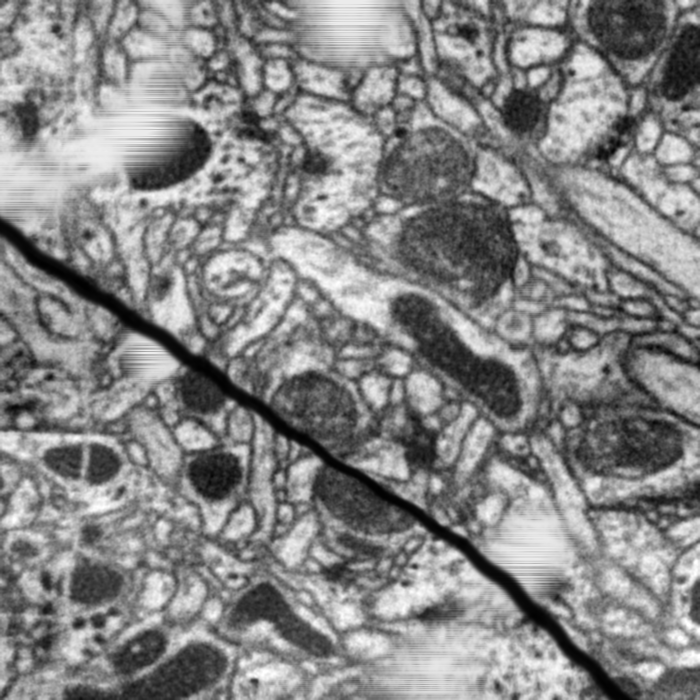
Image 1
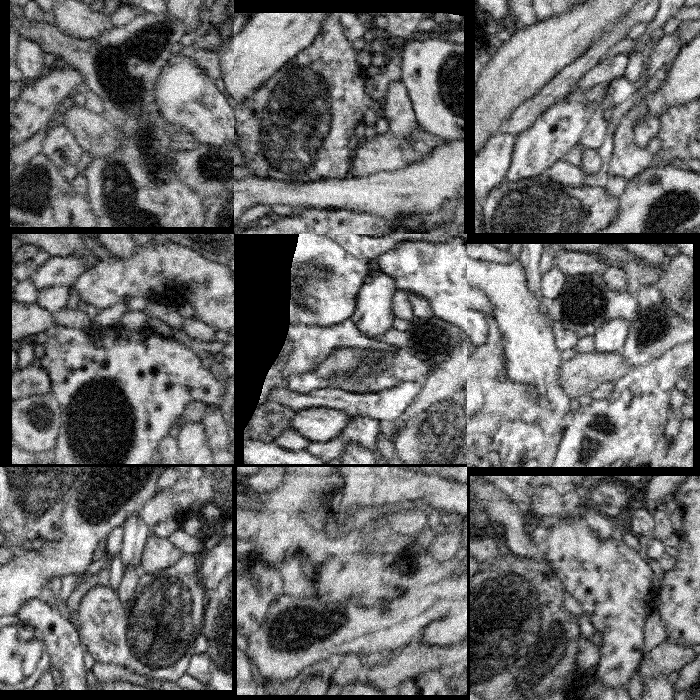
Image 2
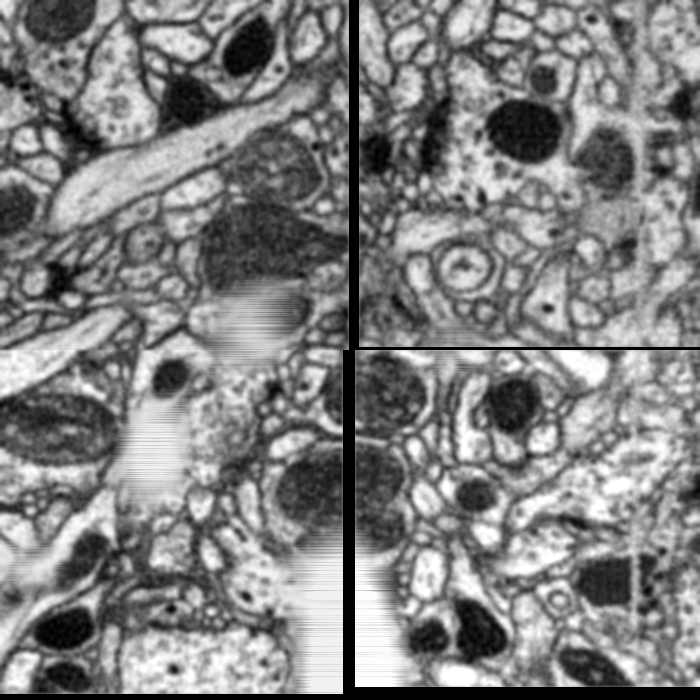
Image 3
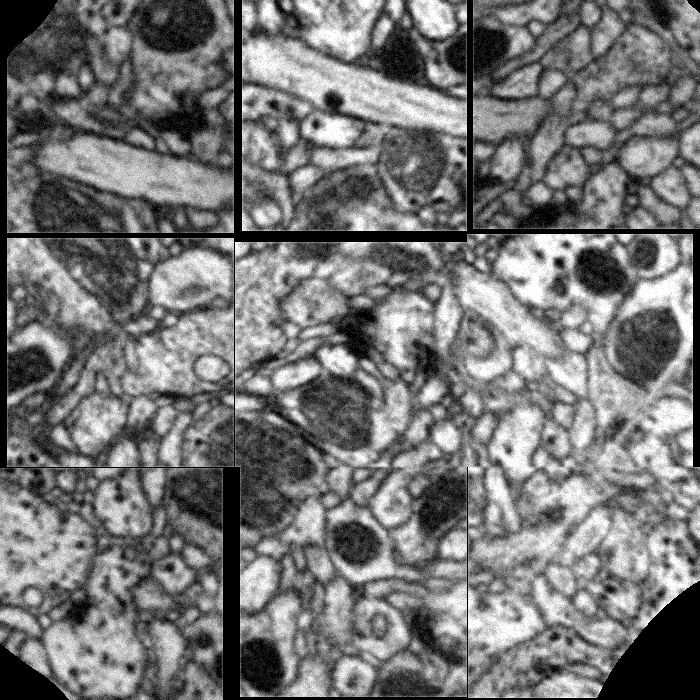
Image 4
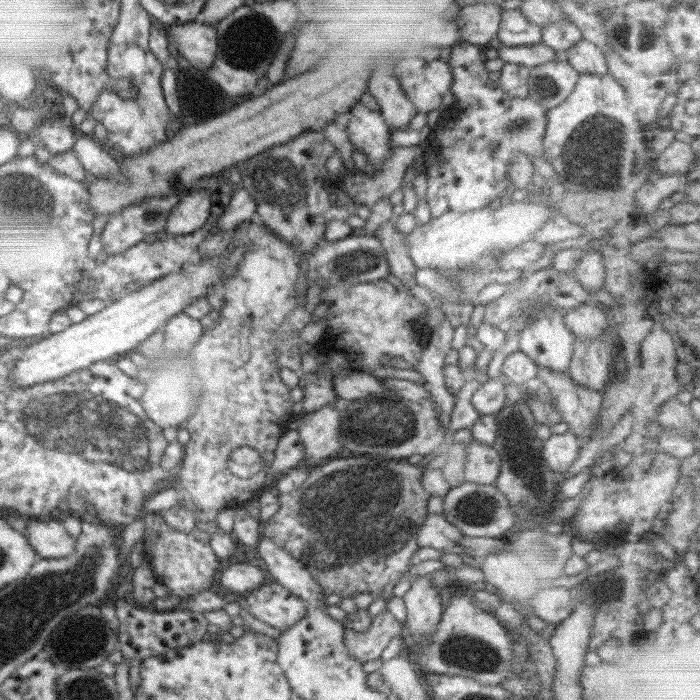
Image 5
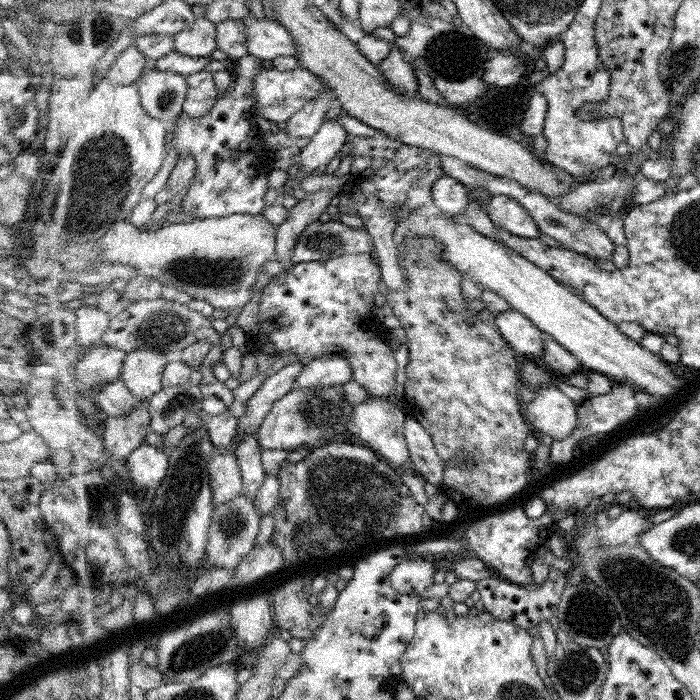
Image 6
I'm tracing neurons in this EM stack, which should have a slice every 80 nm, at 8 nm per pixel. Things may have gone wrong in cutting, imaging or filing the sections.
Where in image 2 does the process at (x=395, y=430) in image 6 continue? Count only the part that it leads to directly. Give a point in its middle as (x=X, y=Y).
(x=158, y=552)

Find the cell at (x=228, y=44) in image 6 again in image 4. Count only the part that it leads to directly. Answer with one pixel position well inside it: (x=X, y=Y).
(x=639, y=155)

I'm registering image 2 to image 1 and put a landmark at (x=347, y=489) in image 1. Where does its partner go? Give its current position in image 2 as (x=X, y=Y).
(x=477, y=651)

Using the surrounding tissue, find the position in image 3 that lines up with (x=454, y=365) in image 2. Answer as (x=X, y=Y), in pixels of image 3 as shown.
(x=197, y=135)

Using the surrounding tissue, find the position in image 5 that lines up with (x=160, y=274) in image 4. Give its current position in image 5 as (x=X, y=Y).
(x=147, y=404)

